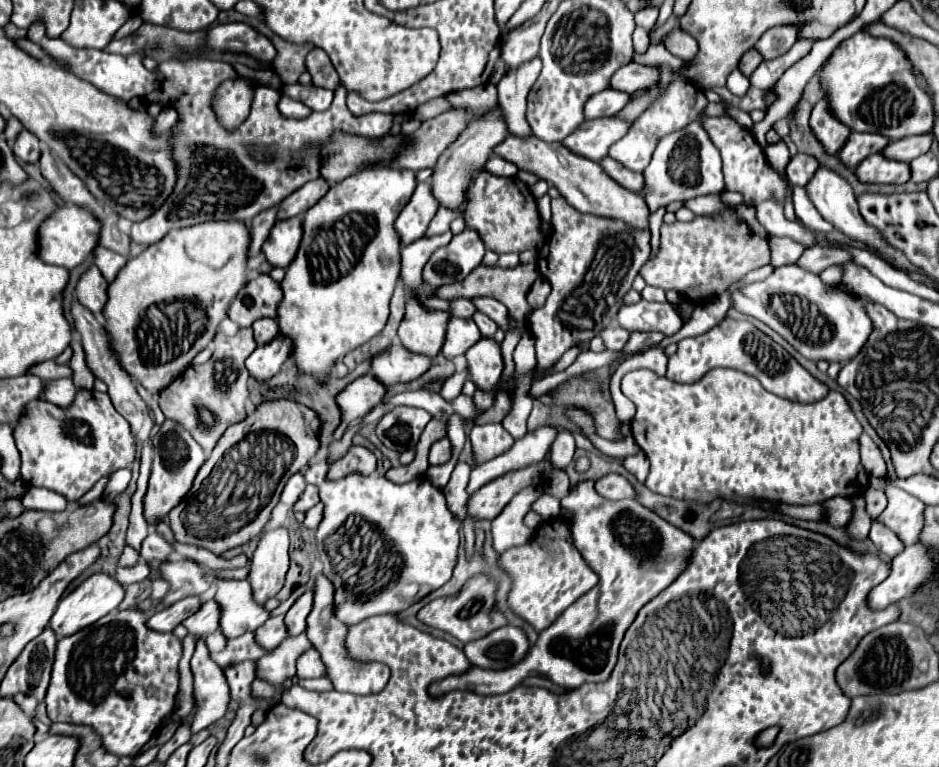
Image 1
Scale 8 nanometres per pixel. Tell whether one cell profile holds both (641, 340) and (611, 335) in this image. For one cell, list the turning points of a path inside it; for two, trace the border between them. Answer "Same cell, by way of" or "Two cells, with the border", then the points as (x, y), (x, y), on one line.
Two cells, with the border (623, 351), (624, 347), (628, 344), (628, 339), (630, 338), (631, 332)

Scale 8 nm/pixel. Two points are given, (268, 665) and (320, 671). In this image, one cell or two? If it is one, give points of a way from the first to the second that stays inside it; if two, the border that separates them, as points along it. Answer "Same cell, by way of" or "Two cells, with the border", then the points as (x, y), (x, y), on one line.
Two cells, with the border (296, 679), (296, 663), (299, 661), (299, 658), (304, 653), (308, 652), (308, 649), (313, 648)

